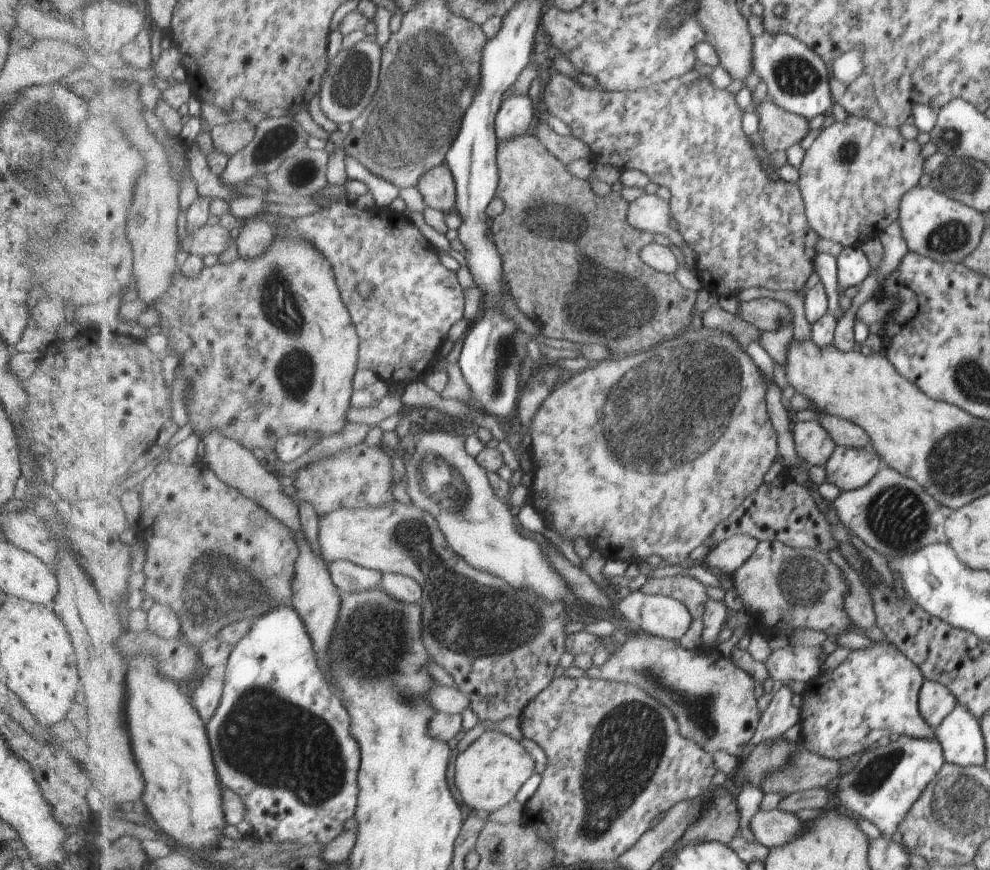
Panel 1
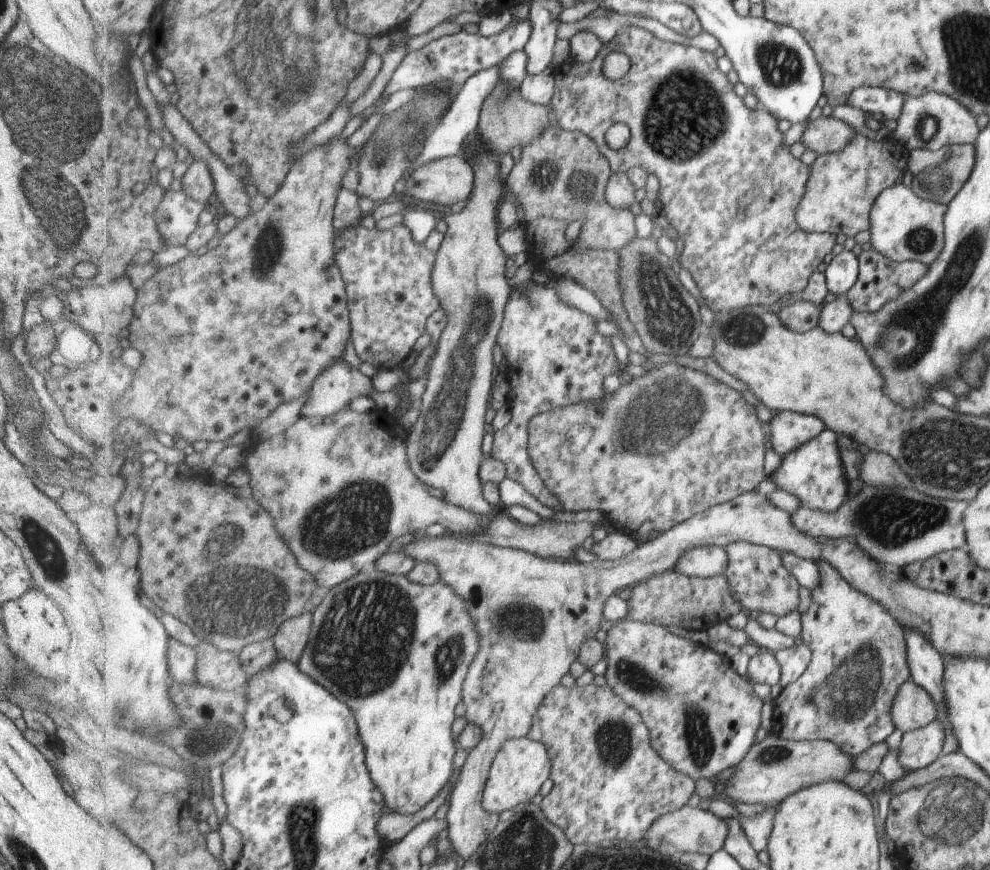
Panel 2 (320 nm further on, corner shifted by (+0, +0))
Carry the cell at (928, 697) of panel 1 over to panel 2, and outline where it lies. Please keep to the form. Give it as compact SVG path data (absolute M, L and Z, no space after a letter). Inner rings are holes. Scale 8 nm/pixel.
M910 679L901 686L891 712L892 722L901 733L921 729L937 717L935 701Z

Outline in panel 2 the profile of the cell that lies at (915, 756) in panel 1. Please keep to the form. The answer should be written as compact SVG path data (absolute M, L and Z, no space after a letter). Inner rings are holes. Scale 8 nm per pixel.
M939 720L903 733L897 752L899 766L905 771L915 771L932 765L943 753L944 739L944 727Z

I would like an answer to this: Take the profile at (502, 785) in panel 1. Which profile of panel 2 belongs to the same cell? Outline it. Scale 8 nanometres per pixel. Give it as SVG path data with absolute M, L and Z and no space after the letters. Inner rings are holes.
M524 737L510 739L501 746L490 771L488 785L484 791L484 808L488 812L500 815L505 810L516 810L519 805L531 803L541 792L541 786L551 777L551 758L547 747L535 739Z

